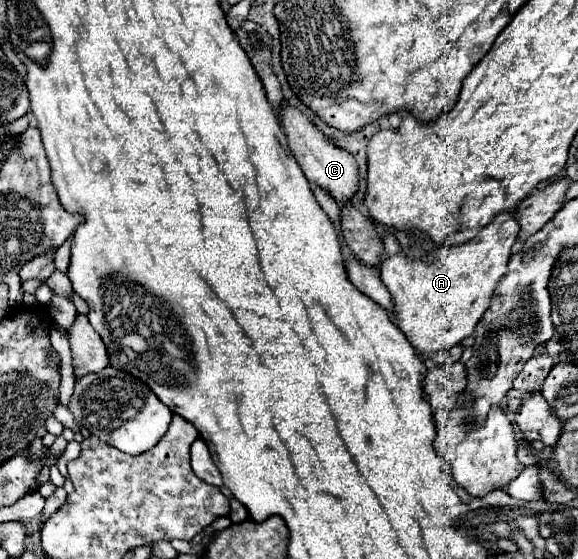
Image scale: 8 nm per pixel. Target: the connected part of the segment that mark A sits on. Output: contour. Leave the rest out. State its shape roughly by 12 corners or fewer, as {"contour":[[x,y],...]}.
{"contour":[[513,211],[381,281],[421,353],[473,333],[507,273]]}

